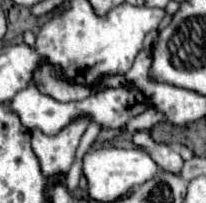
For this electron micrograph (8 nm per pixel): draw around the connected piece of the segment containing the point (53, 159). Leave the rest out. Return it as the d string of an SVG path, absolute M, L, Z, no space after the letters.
M79 116L71 124L67 124L57 136L45 136L41 130L33 130L33 150L41 162L43 176L47 182L55 182L57 174L65 174L75 158L75 150L79 140L89 126L89 116Z

